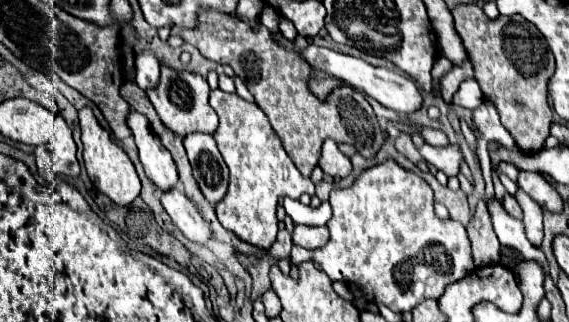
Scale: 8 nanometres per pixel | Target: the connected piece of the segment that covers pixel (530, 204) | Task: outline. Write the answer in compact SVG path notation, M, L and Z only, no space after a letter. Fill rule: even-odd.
M523 190L515 194L521 210L523 210L523 224L527 238L539 248L543 240L543 212L535 200L531 200Z

